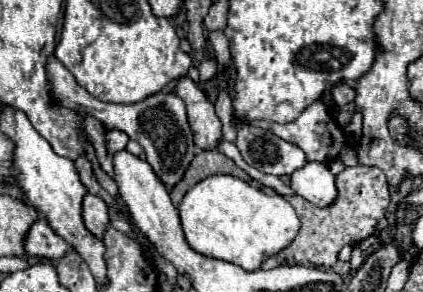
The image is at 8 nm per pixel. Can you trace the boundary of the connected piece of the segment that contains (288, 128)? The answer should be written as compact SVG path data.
M314 101L310 107L304 109L304 113L292 121L292 123L260 123L260 121L252 121L252 125L258 125L258 127L266 127L268 131L272 131L274 135L278 135L280 139L286 139L288 143L294 143L298 145L304 153L306 153L306 159L308 161L318 161L318 163L330 163L334 161L340 151L346 147L348 139L344 135L344 131L334 123L334 119L328 115L326 111L326 105L322 101Z

